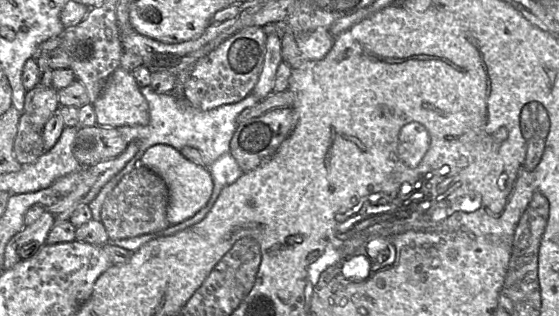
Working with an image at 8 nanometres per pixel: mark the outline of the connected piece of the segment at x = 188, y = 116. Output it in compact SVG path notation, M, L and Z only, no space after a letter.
M150 86L140 87L140 90L149 105L150 121L145 126L135 125L117 128L128 144L133 141L137 142L138 152L121 171L103 186L97 196L89 203L93 220L101 220L101 208L106 197L127 173L138 165L141 165L141 157L149 147L156 144L166 144L179 151L185 146L194 147L201 152L205 160L205 167L209 168L216 159L229 152L231 138L238 126L236 122L238 115L259 102L259 99L250 93L239 102L201 111L174 92L159 94Z

